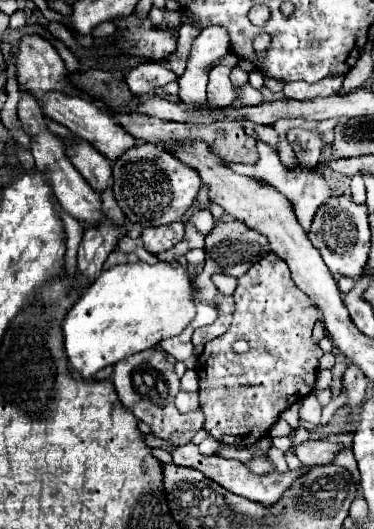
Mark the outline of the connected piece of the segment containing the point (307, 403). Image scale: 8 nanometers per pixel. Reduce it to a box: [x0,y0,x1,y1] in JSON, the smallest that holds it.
[300,392,320,424]

